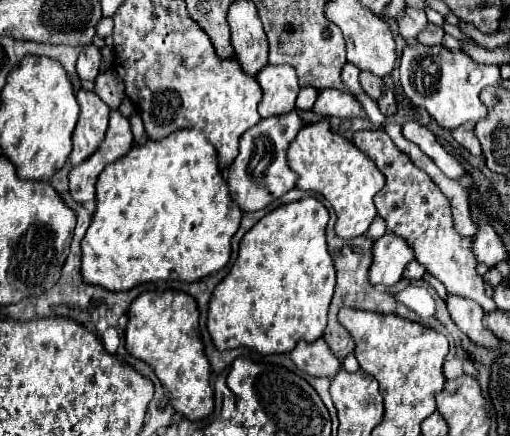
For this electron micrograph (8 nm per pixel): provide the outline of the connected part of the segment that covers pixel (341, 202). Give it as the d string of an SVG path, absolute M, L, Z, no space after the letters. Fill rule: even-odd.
M329 120L305 126L291 142L287 152L289 168L297 174L297 188L323 194L337 214L335 232L339 238L355 238L369 230L369 224L377 216L373 198L385 184L383 174L373 166L373 160L367 154L361 154L351 140L331 132Z

